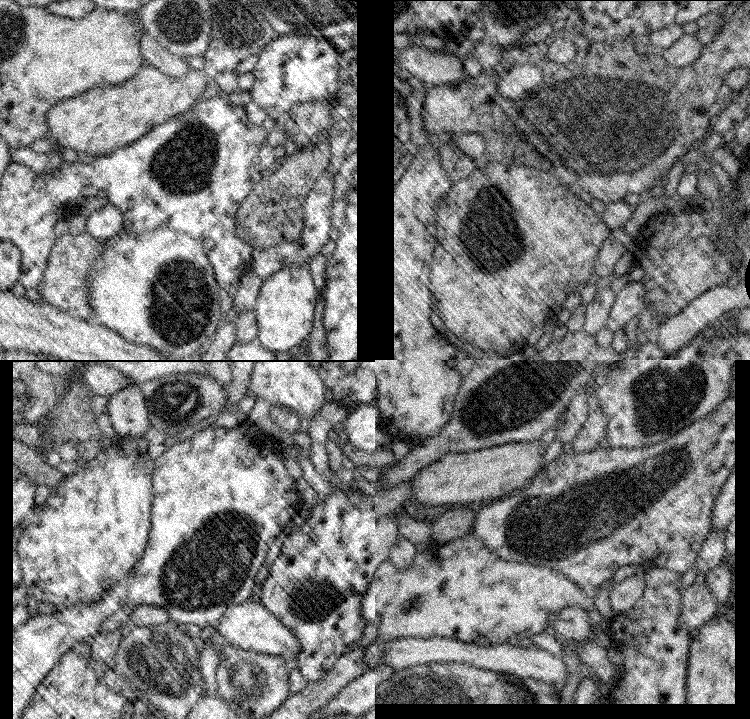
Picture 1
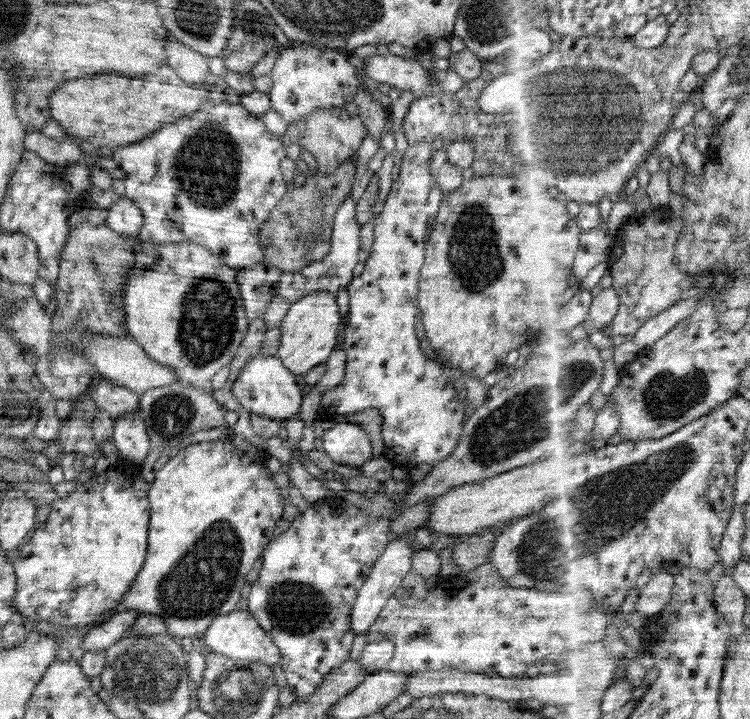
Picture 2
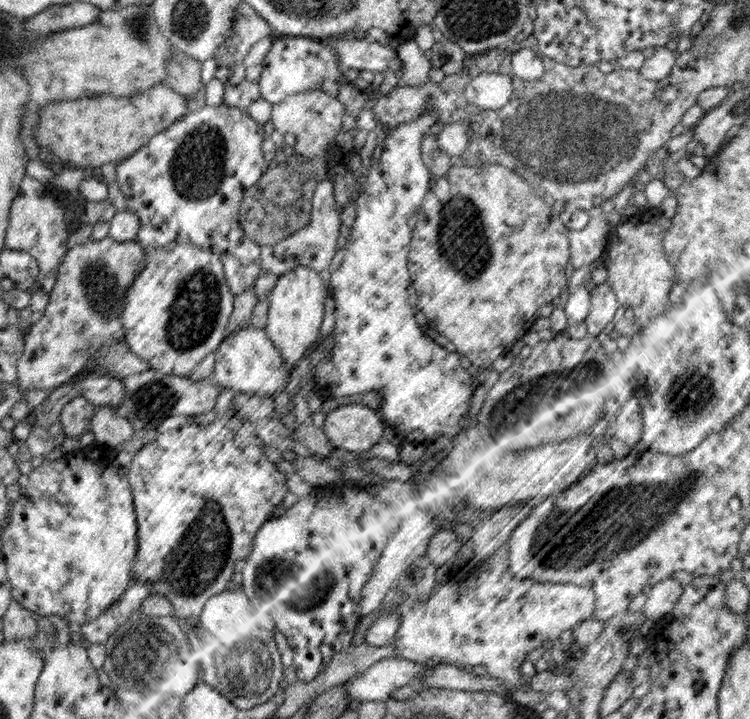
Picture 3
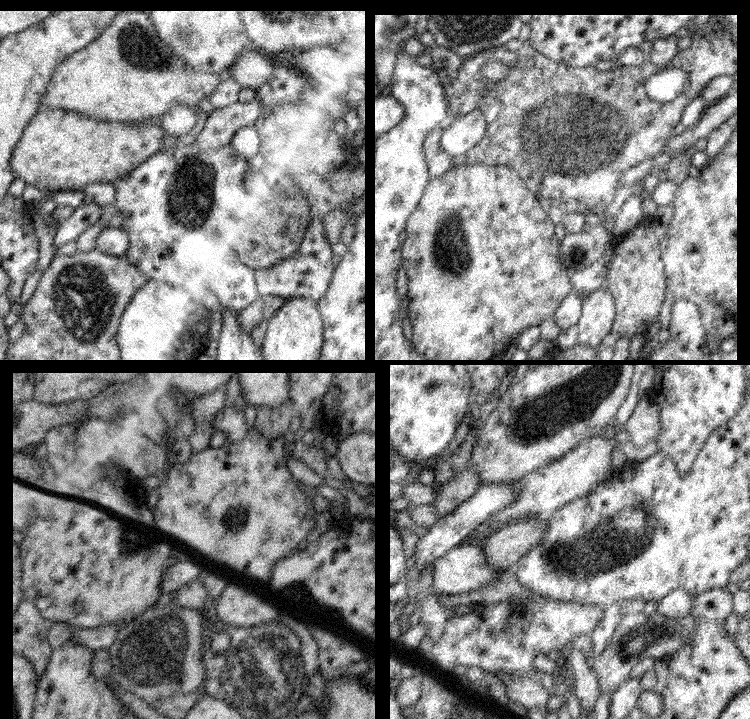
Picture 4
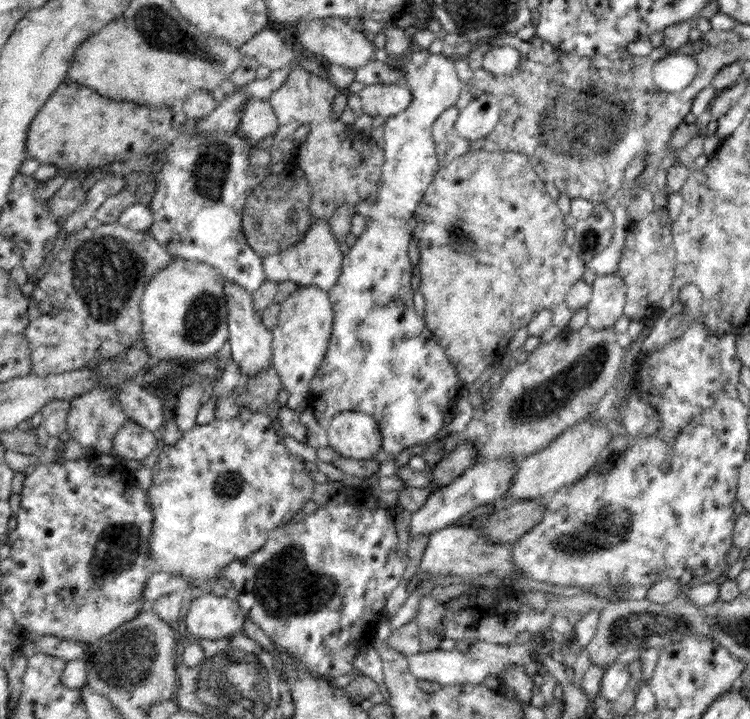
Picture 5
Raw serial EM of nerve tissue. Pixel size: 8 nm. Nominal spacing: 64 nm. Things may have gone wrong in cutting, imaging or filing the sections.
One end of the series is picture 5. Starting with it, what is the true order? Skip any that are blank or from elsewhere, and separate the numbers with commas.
5, 4, 3, 2, 1

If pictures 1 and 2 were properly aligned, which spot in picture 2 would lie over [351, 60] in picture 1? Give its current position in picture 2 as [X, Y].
[373, 73]

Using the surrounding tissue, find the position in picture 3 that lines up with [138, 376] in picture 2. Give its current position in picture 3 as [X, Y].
[119, 366]

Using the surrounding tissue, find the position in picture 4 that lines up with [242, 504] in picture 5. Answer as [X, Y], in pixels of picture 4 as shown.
[250, 534]

